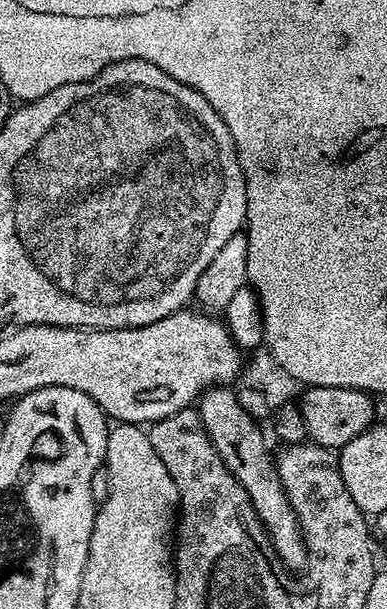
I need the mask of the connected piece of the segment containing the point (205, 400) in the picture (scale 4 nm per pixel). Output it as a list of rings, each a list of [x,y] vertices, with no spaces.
[[[213,386],[205,389],[198,399],[200,422],[216,449],[216,455],[224,462],[224,466],[246,488],[250,496],[254,512],[260,518],[272,539],[272,547],[281,562],[308,561],[308,548],[304,544],[304,535],[300,533],[300,522],[296,518],[290,500],[282,488],[282,480],[276,471],[274,454],[268,451],[268,442],[260,431],[260,426],[240,407],[236,394],[228,386]]]

